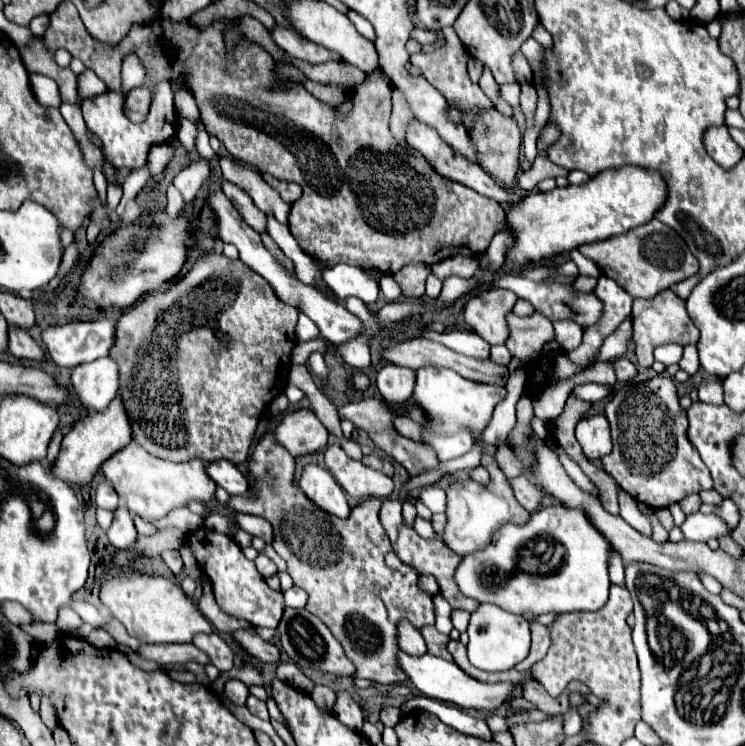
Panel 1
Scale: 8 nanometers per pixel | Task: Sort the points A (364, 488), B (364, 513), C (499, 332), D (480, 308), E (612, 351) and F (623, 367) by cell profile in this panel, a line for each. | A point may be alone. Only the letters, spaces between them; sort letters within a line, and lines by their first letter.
A
B
C D
E
F

